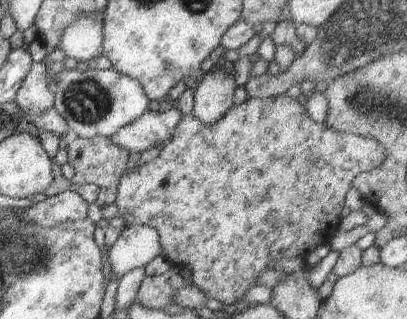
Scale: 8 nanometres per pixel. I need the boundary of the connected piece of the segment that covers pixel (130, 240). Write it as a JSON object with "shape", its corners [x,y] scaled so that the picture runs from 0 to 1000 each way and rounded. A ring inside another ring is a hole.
{"shape":[[[317,708],[263,787],[265,859],[302,871],[327,843],[356,840],[396,796],[396,749],[378,715]]]}

